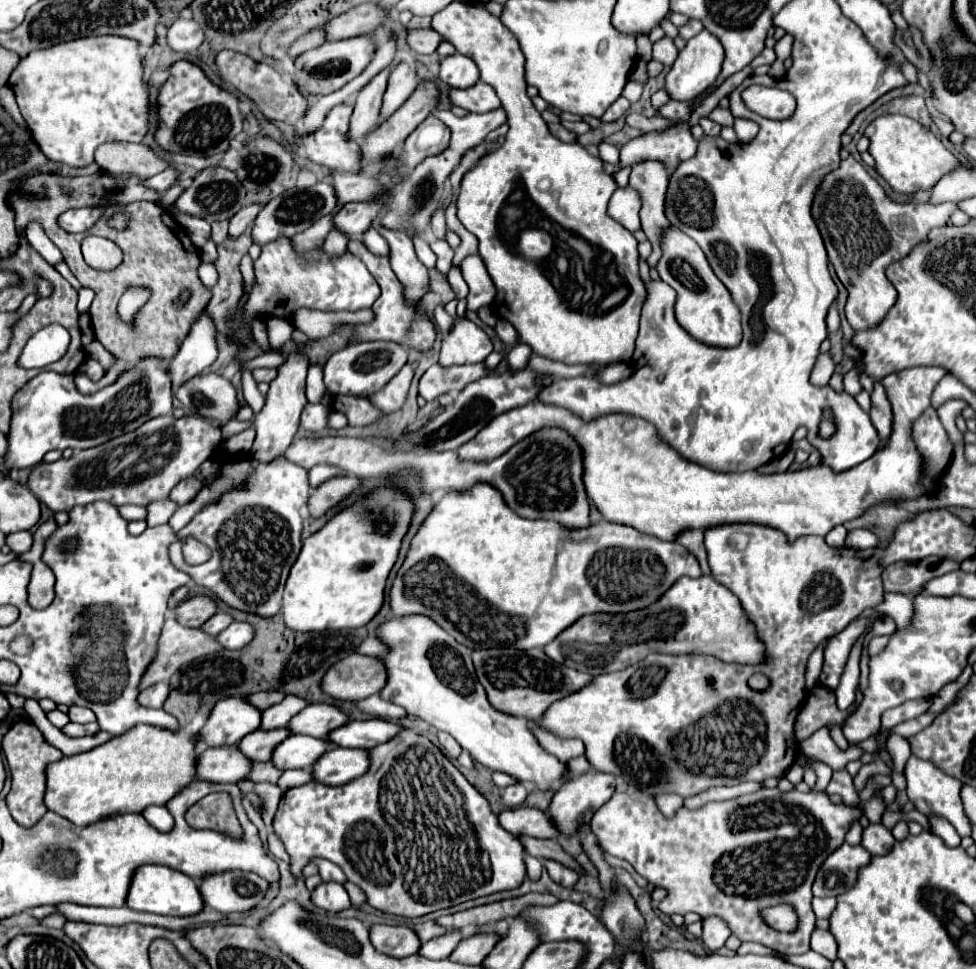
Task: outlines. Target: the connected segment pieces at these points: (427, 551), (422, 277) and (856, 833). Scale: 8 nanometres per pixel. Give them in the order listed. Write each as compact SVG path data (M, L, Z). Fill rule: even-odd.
M477 484L463 494L445 494L423 520L391 584L389 604L395 616L425 614L433 618L469 650L493 646L531 650L545 648L563 628L585 614L625 614L647 608L683 576L699 578L701 568L681 544L663 542L613 522L591 524L587 530L567 530L557 522L525 520L503 504L493 486ZM649 554L661 560L665 576L649 576Z
M373 220L371 224L389 244L389 262L391 270L397 274L399 282L405 286L405 298L409 302L419 302L427 292L427 268L417 260L415 248L409 236L405 232L389 232L387 228L381 228L379 220Z
M859 821L854 822L846 834L845 841L851 845L859 845L862 839L863 828Z

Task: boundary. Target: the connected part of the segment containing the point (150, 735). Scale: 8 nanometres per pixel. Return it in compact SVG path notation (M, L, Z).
M135 726L123 736L111 738L107 744L101 744L89 752L63 756L61 760L49 764L45 770L47 776L47 790L45 790L45 806L47 810L71 820L77 826L87 826L97 820L109 818L113 814L127 814L127 812L141 812L149 804L165 804L173 798L183 786L195 780L195 752L197 740L193 736L179 732L169 732L163 728L153 726Z

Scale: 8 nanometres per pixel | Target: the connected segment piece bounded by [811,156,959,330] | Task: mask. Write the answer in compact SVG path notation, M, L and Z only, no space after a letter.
M853 156L821 178L811 212L827 248L829 262L849 290L845 316L853 330L871 328L883 320L897 300L897 290L887 280L885 268L907 256L913 246L927 238L931 228L947 226L955 210L959 210L957 202L943 202L937 206L893 202Z

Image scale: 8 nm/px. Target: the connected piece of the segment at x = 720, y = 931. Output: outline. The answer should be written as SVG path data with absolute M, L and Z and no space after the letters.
M705 918L703 920L703 942L705 946L715 952L719 948L723 948L725 940L731 936L731 930L727 928L727 924L721 918Z

